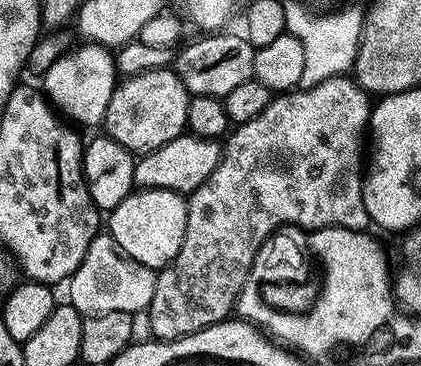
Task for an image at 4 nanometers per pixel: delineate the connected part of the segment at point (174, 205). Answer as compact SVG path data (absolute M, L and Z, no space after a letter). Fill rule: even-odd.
M137 188L107 214L106 229L118 247L130 255L130 259L138 259L138 263L159 271L172 262L182 247L182 235L186 235L187 210L185 194L169 189Z

